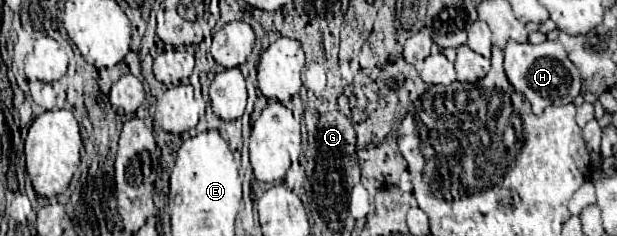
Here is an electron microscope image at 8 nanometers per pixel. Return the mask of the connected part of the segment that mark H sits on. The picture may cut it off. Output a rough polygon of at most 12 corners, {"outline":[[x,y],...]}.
{"outline":[[508,41],[504,71],[536,115],[580,95],[556,41]]}

